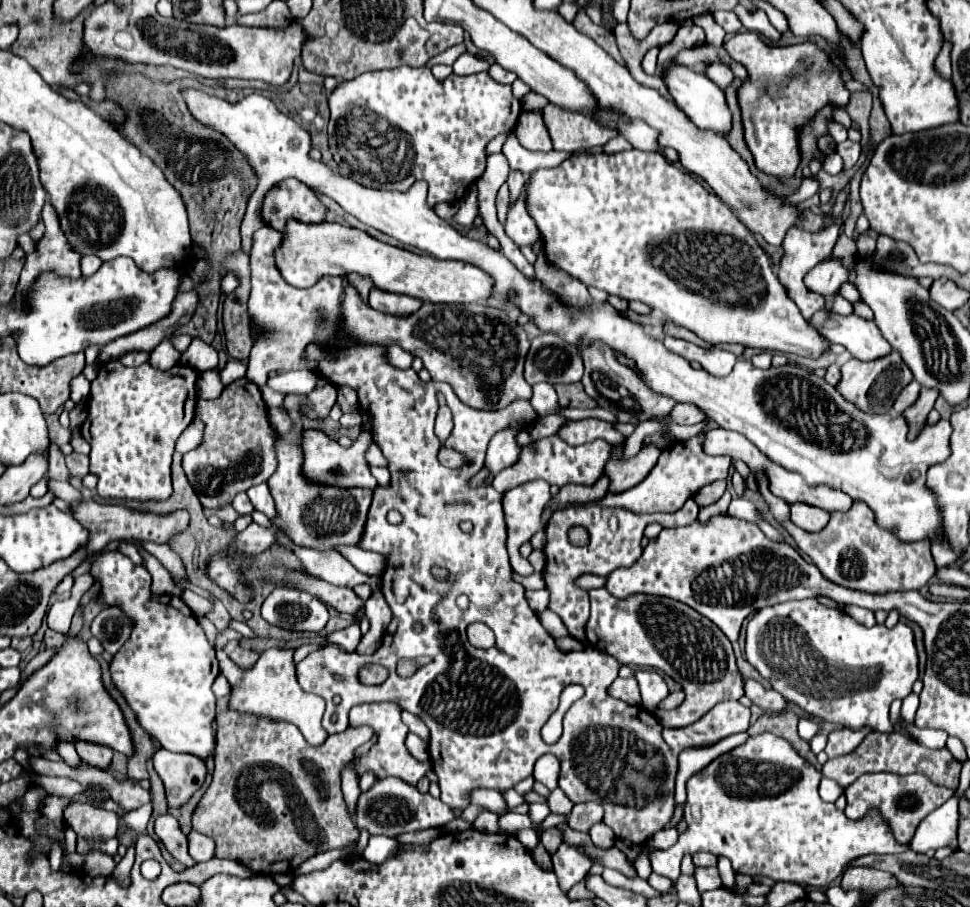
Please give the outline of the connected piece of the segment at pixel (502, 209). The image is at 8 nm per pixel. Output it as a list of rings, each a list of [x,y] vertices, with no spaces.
[[[501,185],[499,195],[497,195],[497,217],[501,223],[505,223],[507,219],[507,209],[509,209],[509,201],[511,201],[511,193],[507,185]]]

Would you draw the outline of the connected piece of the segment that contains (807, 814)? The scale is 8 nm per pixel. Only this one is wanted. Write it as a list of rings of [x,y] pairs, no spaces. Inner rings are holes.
[[[771,733],[749,737],[743,745],[717,757],[711,765],[687,781],[687,807],[683,813],[687,829],[679,835],[673,847],[651,853],[653,871],[669,877],[671,881],[677,881],[685,855],[709,851],[713,855],[731,859],[735,873],[765,875],[775,881],[797,881],[801,885],[825,889],[835,877],[841,875],[849,861],[861,855],[903,853],[909,849],[907,845],[901,845],[893,839],[889,827],[879,819],[877,813],[871,811],[861,821],[849,821],[845,813],[839,811],[833,803],[825,803],[817,791],[821,779],[821,771],[801,759],[785,739]]]

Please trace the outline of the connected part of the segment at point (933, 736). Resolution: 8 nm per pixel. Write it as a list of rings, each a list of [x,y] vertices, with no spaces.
[[[903,723],[909,733],[913,737],[917,737],[917,741],[923,745],[923,747],[929,747],[929,749],[943,749],[945,747],[945,741],[947,741],[948,734],[945,731],[935,731],[935,729],[919,729],[919,727],[913,727],[913,725],[907,725]]]

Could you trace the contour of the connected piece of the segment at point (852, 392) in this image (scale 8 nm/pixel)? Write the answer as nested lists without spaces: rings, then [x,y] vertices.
[[[891,353],[889,357],[883,357],[877,361],[867,361],[867,363],[851,357],[841,367],[841,379],[835,385],[835,389],[843,395],[845,401],[853,403],[863,413],[873,415],[873,413],[889,413],[889,409],[897,399],[897,393],[901,393],[911,381],[913,381],[913,375],[909,367],[901,361],[901,357],[897,357],[897,353]]]

